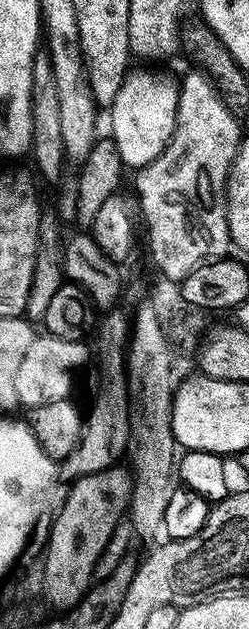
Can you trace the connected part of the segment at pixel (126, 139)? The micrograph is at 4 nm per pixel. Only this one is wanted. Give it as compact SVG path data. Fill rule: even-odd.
M147 69L130 70L109 107L111 136L128 168L140 169L164 151L177 123L180 84L169 74Z

